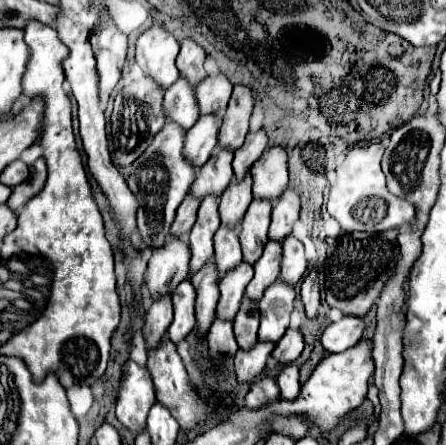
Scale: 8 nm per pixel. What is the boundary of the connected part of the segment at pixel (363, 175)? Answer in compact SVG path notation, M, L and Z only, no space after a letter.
M383 144L361 148L355 146L347 154L345 162L337 168L337 182L331 186L327 210L345 232L383 232L389 228L401 228L415 218L415 208L409 202L393 196L385 186L385 174L381 170L383 150Z

